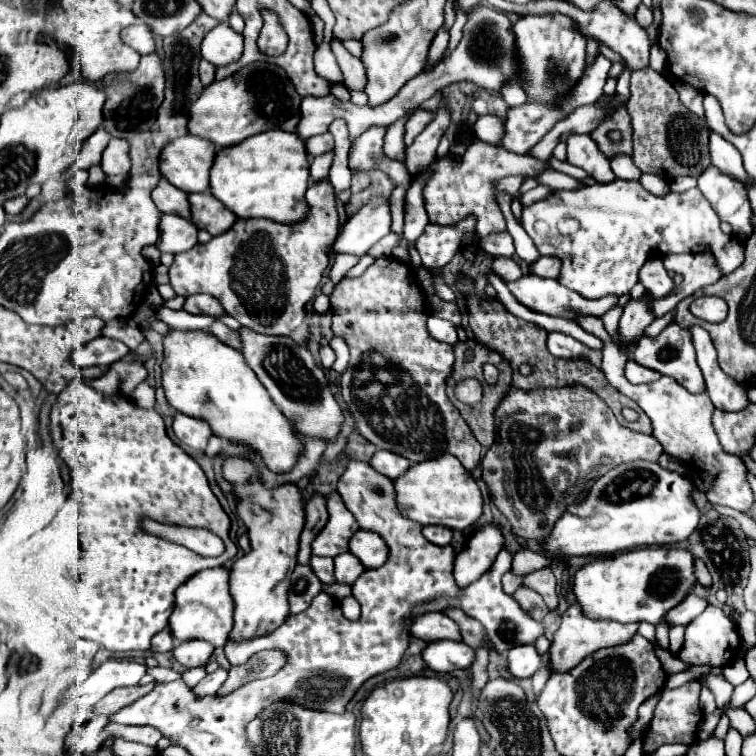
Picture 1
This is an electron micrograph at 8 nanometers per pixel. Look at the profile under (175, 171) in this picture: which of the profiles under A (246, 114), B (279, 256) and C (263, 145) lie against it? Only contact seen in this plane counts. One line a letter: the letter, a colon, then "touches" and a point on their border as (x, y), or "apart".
A: touches (204, 139)
B: apart
C: touches (210, 169)

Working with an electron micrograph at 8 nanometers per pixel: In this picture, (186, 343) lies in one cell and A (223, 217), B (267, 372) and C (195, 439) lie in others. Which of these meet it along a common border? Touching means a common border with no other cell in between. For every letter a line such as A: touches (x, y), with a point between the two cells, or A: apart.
A: apart
B: touches (266, 390)
C: touches (199, 417)

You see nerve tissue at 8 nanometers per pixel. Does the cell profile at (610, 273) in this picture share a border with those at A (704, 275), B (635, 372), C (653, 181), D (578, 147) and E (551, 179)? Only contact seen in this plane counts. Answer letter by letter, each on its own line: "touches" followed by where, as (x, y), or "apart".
A: touches (698, 254)
B: apart
C: touches (650, 191)
D: touches (606, 181)
E: touches (568, 189)

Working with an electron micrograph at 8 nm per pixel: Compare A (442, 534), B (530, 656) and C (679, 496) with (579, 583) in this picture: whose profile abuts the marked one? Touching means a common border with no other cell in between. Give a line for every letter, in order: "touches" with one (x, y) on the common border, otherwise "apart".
A: apart
B: apart
C: touches (625, 550)

